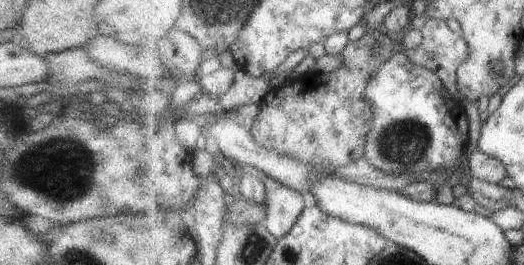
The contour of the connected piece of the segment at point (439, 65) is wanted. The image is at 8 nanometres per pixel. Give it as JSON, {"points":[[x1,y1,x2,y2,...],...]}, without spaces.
{"points":[[425,19,420,29,422,41,416,48,403,49,404,53,416,64,435,71,446,83,454,99,462,100,457,69,469,56,469,45,464,36,452,31,446,20]]}

